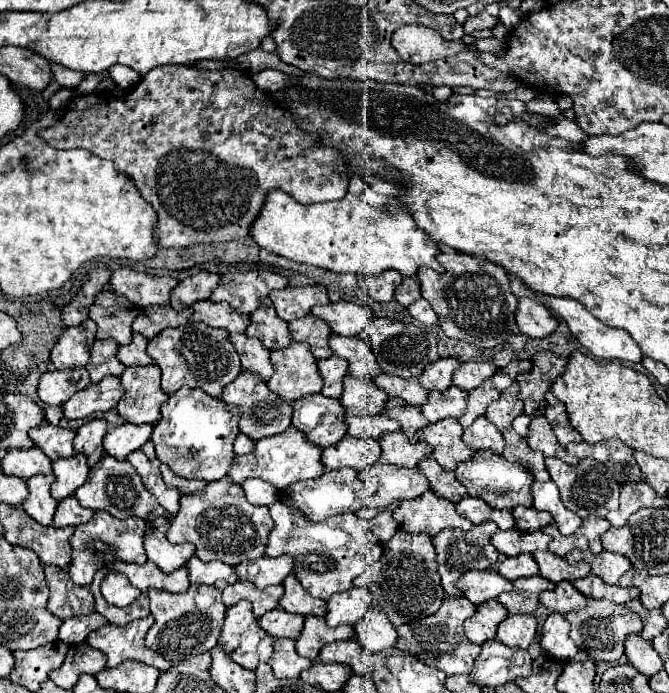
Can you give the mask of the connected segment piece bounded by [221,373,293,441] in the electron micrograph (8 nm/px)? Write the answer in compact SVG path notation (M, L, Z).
M241 373L235 381L225 385L221 399L225 403L231 403L231 405L239 407L239 411L241 411L239 429L241 429L241 433L251 437L253 441L259 441L259 439L271 437L271 435L279 435L291 425L291 415L293 415L291 405L281 401L279 395L271 393L267 389L265 381L261 381L261 377L255 377L255 373Z

